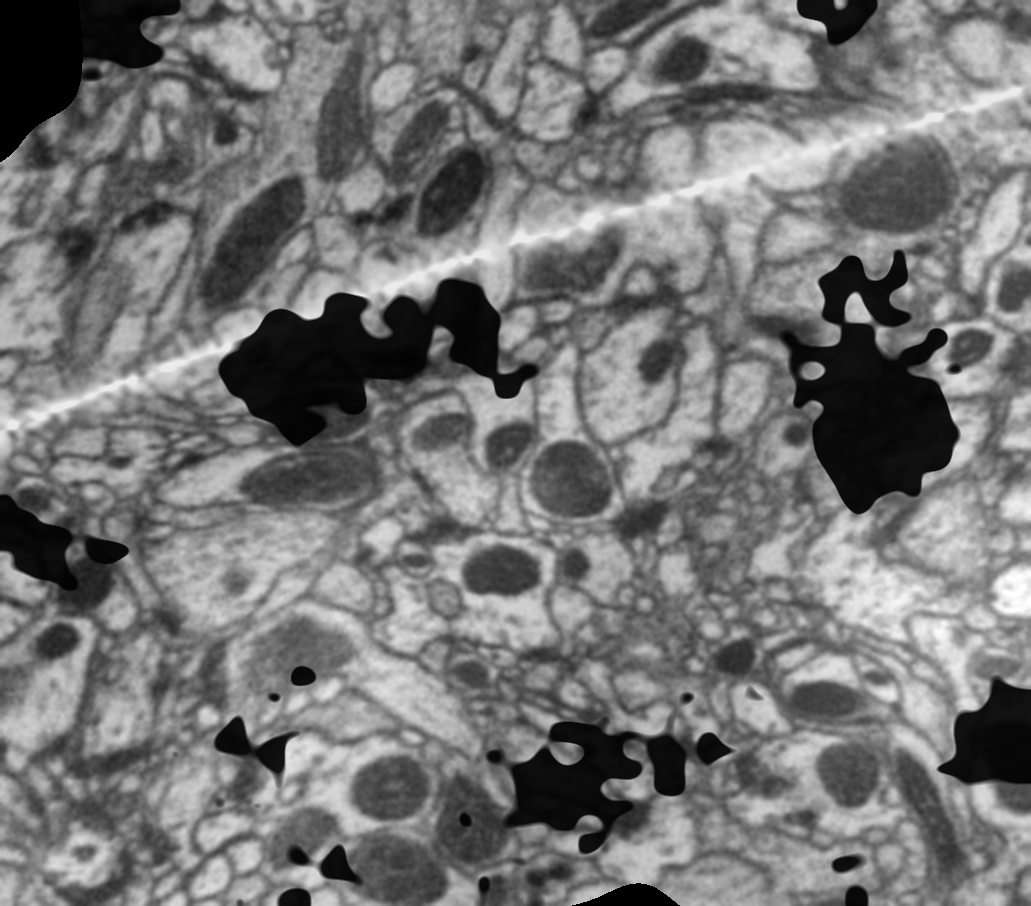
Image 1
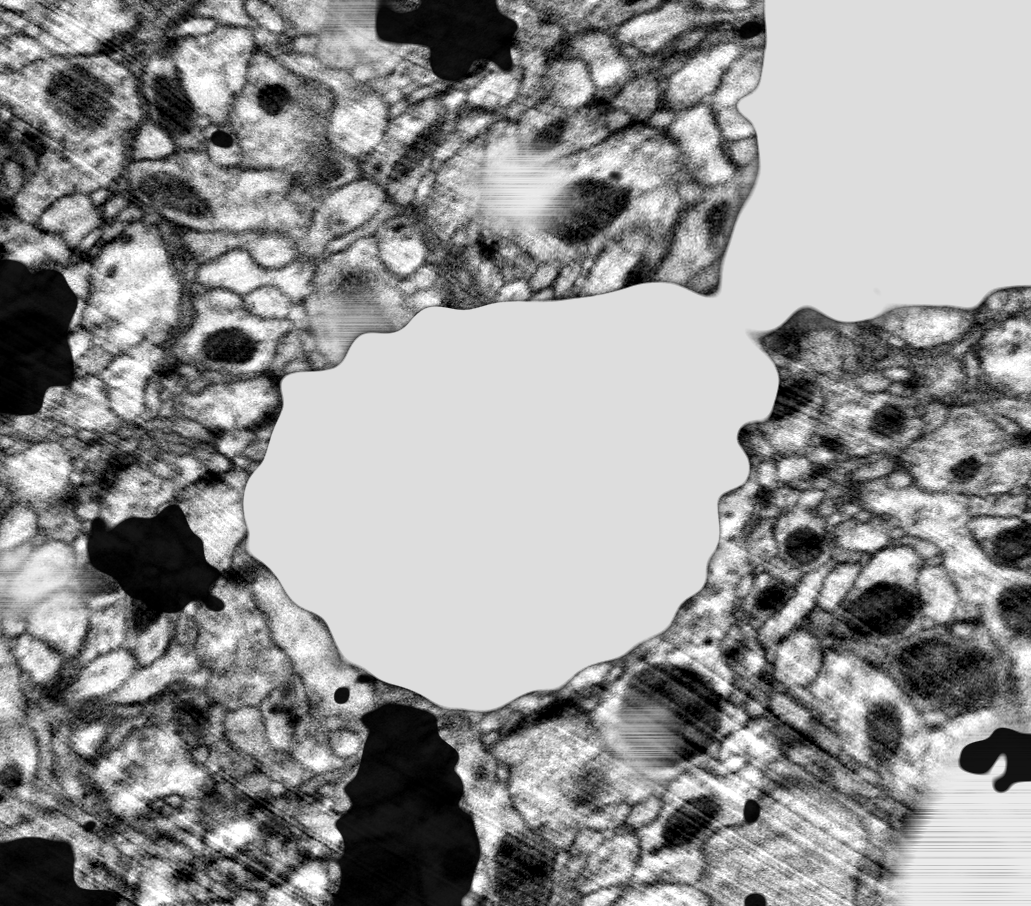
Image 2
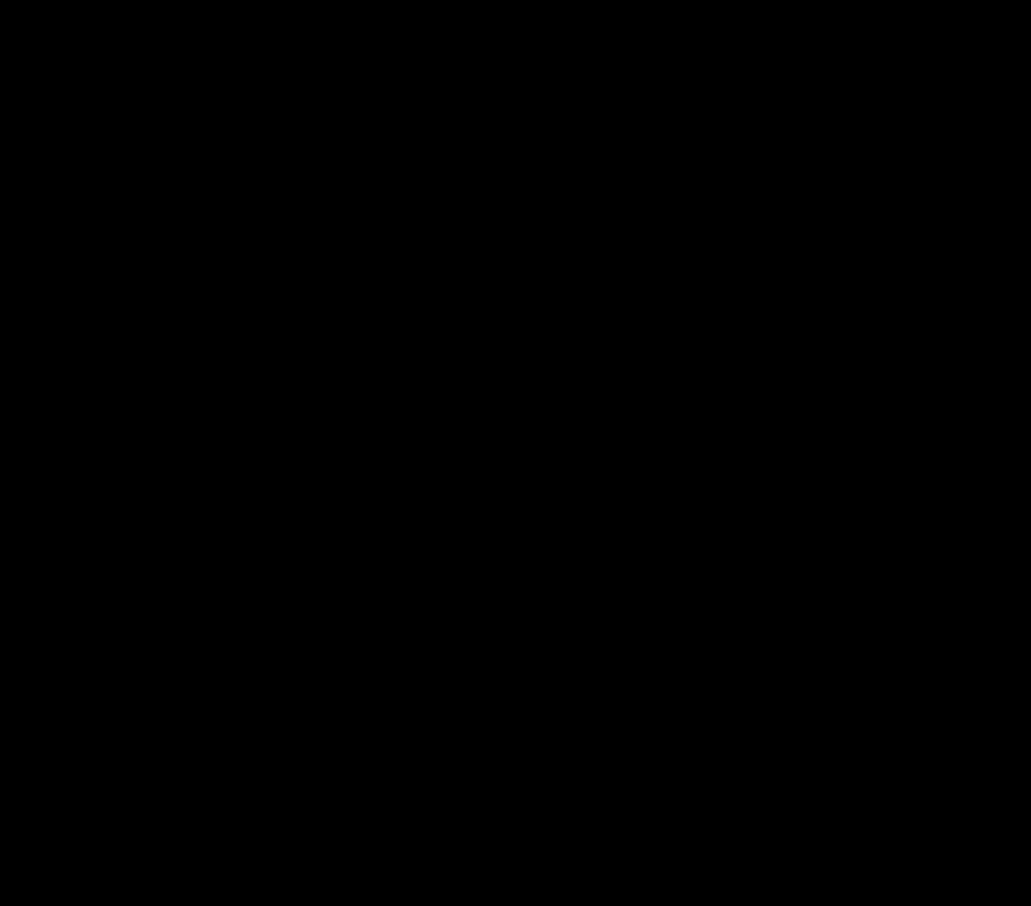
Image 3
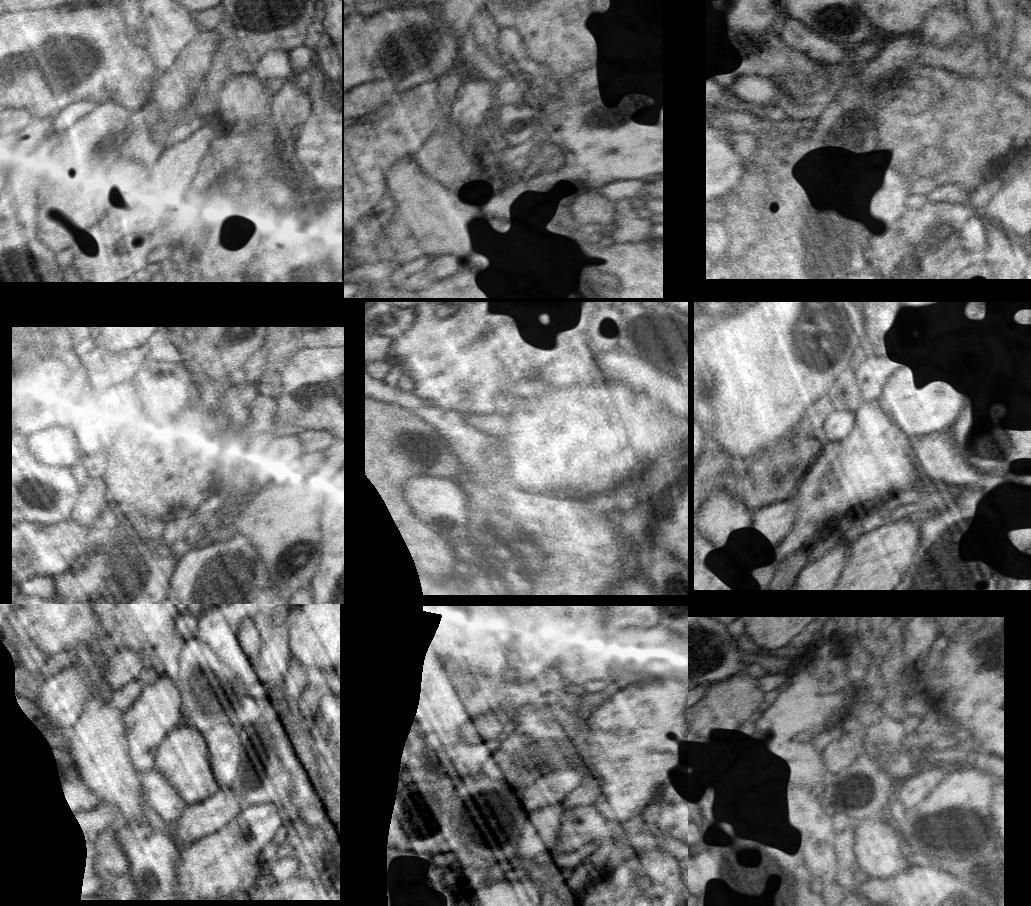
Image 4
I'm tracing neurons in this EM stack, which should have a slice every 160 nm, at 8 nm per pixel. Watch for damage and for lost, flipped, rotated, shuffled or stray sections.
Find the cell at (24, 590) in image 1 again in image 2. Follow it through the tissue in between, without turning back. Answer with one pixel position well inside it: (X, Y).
(61, 618)

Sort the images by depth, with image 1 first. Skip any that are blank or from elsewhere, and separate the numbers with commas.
1, 4, 2

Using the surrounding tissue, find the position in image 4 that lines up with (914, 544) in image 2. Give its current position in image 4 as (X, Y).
(997, 761)

